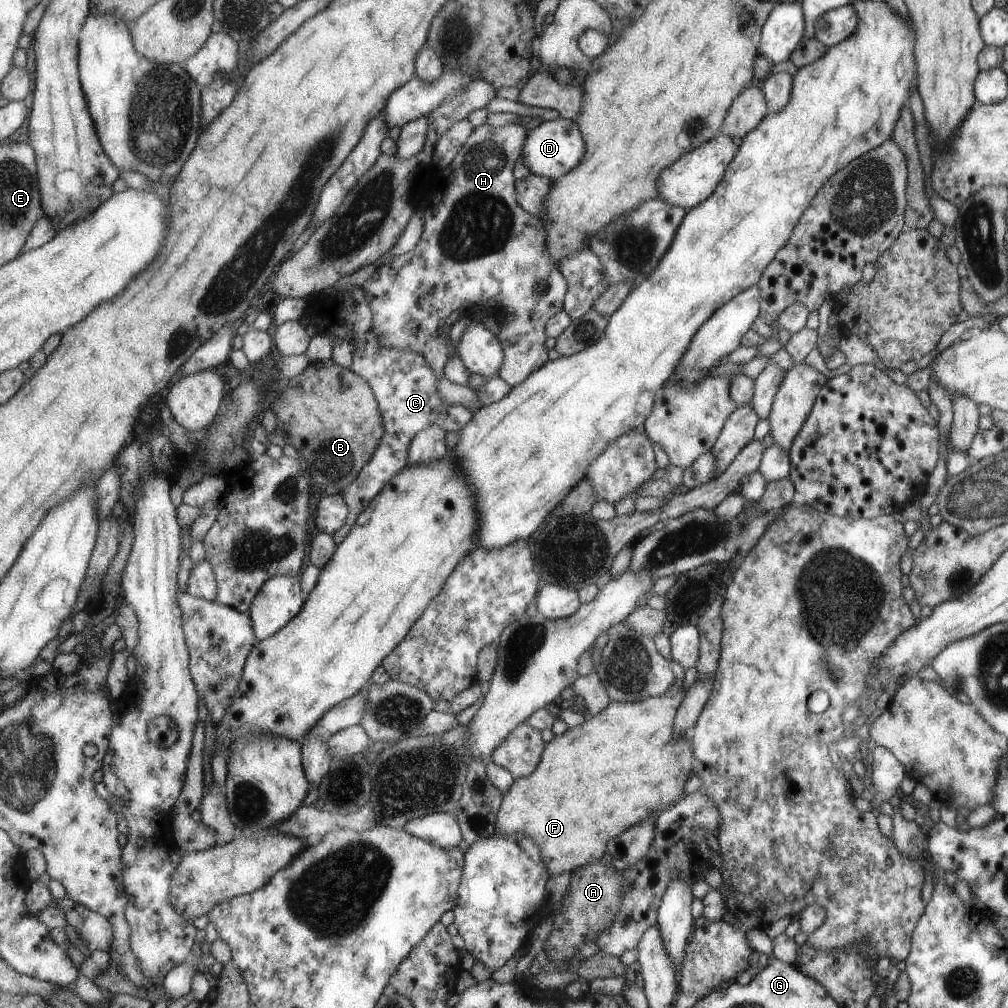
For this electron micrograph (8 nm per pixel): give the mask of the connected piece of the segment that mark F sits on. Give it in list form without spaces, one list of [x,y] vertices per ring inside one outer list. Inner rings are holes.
[[[682,680],[673,682],[667,691],[659,696],[649,697],[637,702],[617,702],[609,701],[609,704],[600,710],[596,715],[586,716],[586,719],[577,726],[570,726],[567,732],[556,735],[547,743],[544,755],[541,757],[539,766],[532,775],[518,778],[513,786],[504,793],[504,799],[496,820],[497,836],[507,836],[513,833],[527,833],[531,835],[540,845],[544,852],[544,861],[548,866],[551,877],[561,874],[561,872],[571,871],[575,867],[585,866],[588,863],[601,859],[607,851],[607,842],[609,839],[620,835],[623,831],[627,831],[629,827],[633,827],[637,823],[645,820],[649,814],[659,814],[665,811],[671,802],[675,802],[679,798],[679,790],[683,788],[685,780],[689,778],[689,774],[693,774],[694,756],[689,737],[681,735],[673,738],[673,724],[675,724],[675,714],[683,702],[683,698],[687,692],[681,687]]]

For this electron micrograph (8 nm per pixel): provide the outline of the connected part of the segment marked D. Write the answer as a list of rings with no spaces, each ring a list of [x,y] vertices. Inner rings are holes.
[[[561,116],[540,123],[528,132],[528,138],[523,149],[524,163],[532,169],[532,172],[552,181],[567,174],[571,168],[580,162],[584,155],[584,139],[581,136],[576,121]]]

